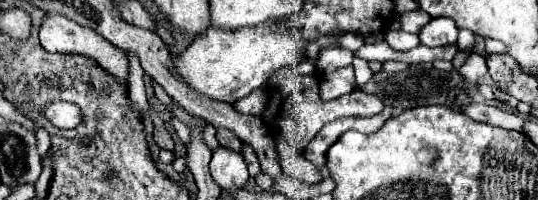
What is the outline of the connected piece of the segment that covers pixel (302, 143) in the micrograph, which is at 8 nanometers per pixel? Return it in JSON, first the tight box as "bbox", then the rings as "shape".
{"bbox":[260,66,384,182],"shape":[[[284,66],[282,70],[274,72],[266,82],[266,92],[268,92],[268,104],[264,106],[260,116],[274,140],[281,167],[280,176],[288,174],[290,178],[296,178],[300,182],[322,182],[318,168],[304,157],[298,159],[296,156],[304,154],[304,148],[308,146],[308,142],[318,134],[318,130],[324,124],[328,124],[340,116],[374,116],[384,108],[380,98],[374,98],[374,96],[362,92],[360,88],[354,88],[350,94],[344,94],[336,100],[320,102],[318,76],[302,76],[302,74],[298,74],[296,66],[292,66],[292,68]]]}

